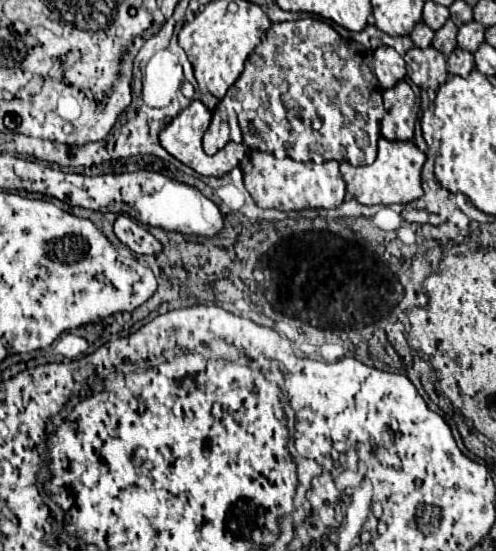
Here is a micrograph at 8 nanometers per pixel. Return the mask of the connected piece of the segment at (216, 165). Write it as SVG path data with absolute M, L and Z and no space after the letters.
M194 100L186 110L182 110L162 132L160 132L160 144L166 148L166 152L170 152L176 160L180 160L182 164L190 166L194 172L202 174L202 176L224 176L228 174L232 168L236 168L240 164L240 160L246 156L246 146L244 144L234 144L234 142L228 142L228 146L224 146L220 152L216 152L214 156L208 156L204 150L202 150L202 136L204 136L204 130L208 128L210 124L210 110L200 102L200 100Z

